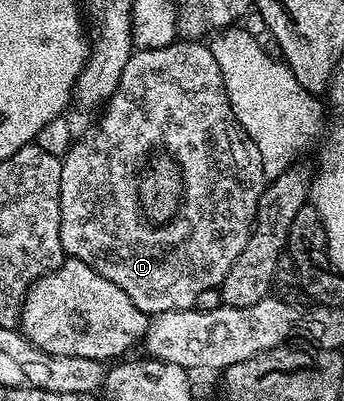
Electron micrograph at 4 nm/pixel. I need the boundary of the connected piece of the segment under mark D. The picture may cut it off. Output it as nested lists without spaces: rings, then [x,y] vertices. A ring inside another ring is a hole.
[[[176,40],[165,48],[136,49],[129,56],[129,64],[125,64],[125,72],[121,72],[121,80],[109,99],[110,106],[113,113],[120,114],[119,123],[115,126],[117,133],[131,134],[131,142],[139,150],[145,149],[146,146],[164,146],[167,149],[164,151],[175,159],[175,163],[183,173],[183,203],[170,222],[152,224],[143,217],[137,209],[136,195],[134,193],[123,194],[123,189],[126,188],[127,181],[131,178],[131,166],[127,162],[111,162],[111,118],[103,114],[99,118],[99,127],[84,142],[72,141],[71,151],[61,159],[63,167],[61,168],[61,200],[59,203],[61,204],[61,244],[64,255],[67,258],[76,258],[89,264],[98,274],[105,276],[105,280],[113,280],[113,284],[117,284],[117,288],[121,288],[121,292],[125,292],[125,296],[129,296],[129,300],[133,300],[133,304],[137,304],[137,308],[141,308],[141,312],[145,312],[148,316],[174,310],[190,310],[194,307],[197,296],[201,296],[201,292],[222,286],[229,268],[233,268],[233,260],[241,256],[241,248],[245,248],[249,240],[251,229],[255,227],[257,208],[265,185],[265,177],[263,178],[265,155],[257,148],[255,141],[247,135],[245,128],[241,128],[229,104],[223,73],[221,68],[217,68],[217,60],[213,60],[211,47],[199,40]]]

